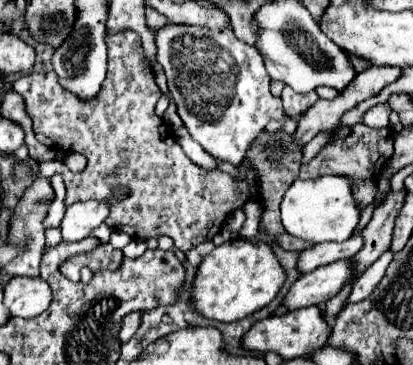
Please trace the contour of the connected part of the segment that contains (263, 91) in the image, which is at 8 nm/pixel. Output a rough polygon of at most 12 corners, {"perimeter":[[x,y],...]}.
{"perimeter":[[165,24],[157,64],[185,128],[241,164],[283,118],[259,50]]}

